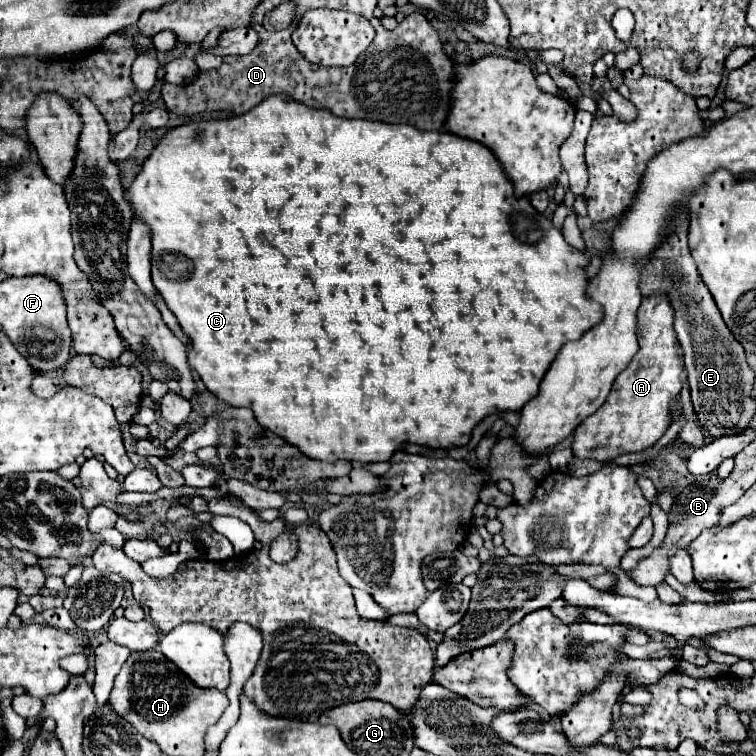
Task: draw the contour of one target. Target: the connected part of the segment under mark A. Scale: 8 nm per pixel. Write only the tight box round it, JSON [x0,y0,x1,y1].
[572,293,684,461]

